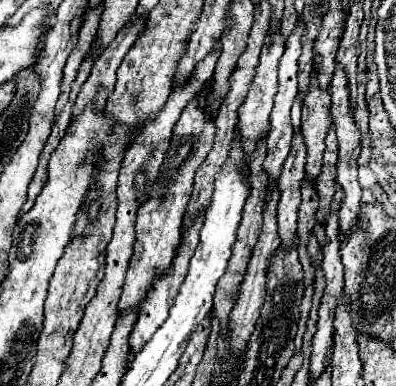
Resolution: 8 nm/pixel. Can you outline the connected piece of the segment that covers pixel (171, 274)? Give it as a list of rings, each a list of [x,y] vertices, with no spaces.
[[[200,213],[198,219],[194,221],[194,225],[186,233],[182,233],[182,243],[180,243],[178,253],[176,253],[176,257],[172,261],[172,267],[166,271],[164,279],[160,279],[160,283],[156,283],[156,291],[152,291],[152,299],[148,299],[148,303],[144,303],[144,307],[140,309],[140,315],[138,315],[138,319],[134,323],[134,329],[132,329],[130,337],[128,337],[130,351],[128,351],[128,365],[126,365],[126,369],[130,367],[130,361],[134,359],[136,351],[142,351],[144,349],[144,343],[148,343],[148,339],[152,339],[152,335],[158,331],[158,327],[168,319],[168,311],[174,305],[176,295],[178,295],[178,289],[180,289],[180,285],[184,281],[184,275],[188,271],[188,259],[192,257],[192,251],[196,249],[196,243],[200,241],[200,235],[198,233],[200,233],[200,227],[202,227],[202,219],[204,219],[204,215]]]

